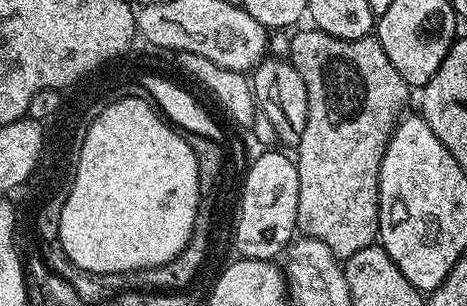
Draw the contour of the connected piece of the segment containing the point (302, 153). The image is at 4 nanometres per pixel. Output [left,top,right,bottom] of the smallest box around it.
[288,26,410,258]

